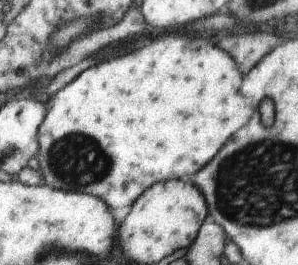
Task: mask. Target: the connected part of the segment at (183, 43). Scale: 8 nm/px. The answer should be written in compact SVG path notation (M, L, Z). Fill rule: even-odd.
M164 34L151 41L147 41L144 47L134 49L130 53L124 53L116 59L100 62L93 67L89 67L70 82L68 85L57 91L50 97L46 107L46 117L38 127L38 152L36 157L39 161L39 170L41 171L45 185L62 191L72 191L72 193L86 193L102 199L110 209L120 209L120 207L130 207L158 181L166 182L170 180L182 180L182 177L190 177L200 167L204 167L220 149L222 145L232 137L234 131L244 127L252 113L252 101L240 93L240 83L242 75L238 71L238 65L230 55L226 55L220 47L213 45L208 39L202 37L193 37L192 35Z

